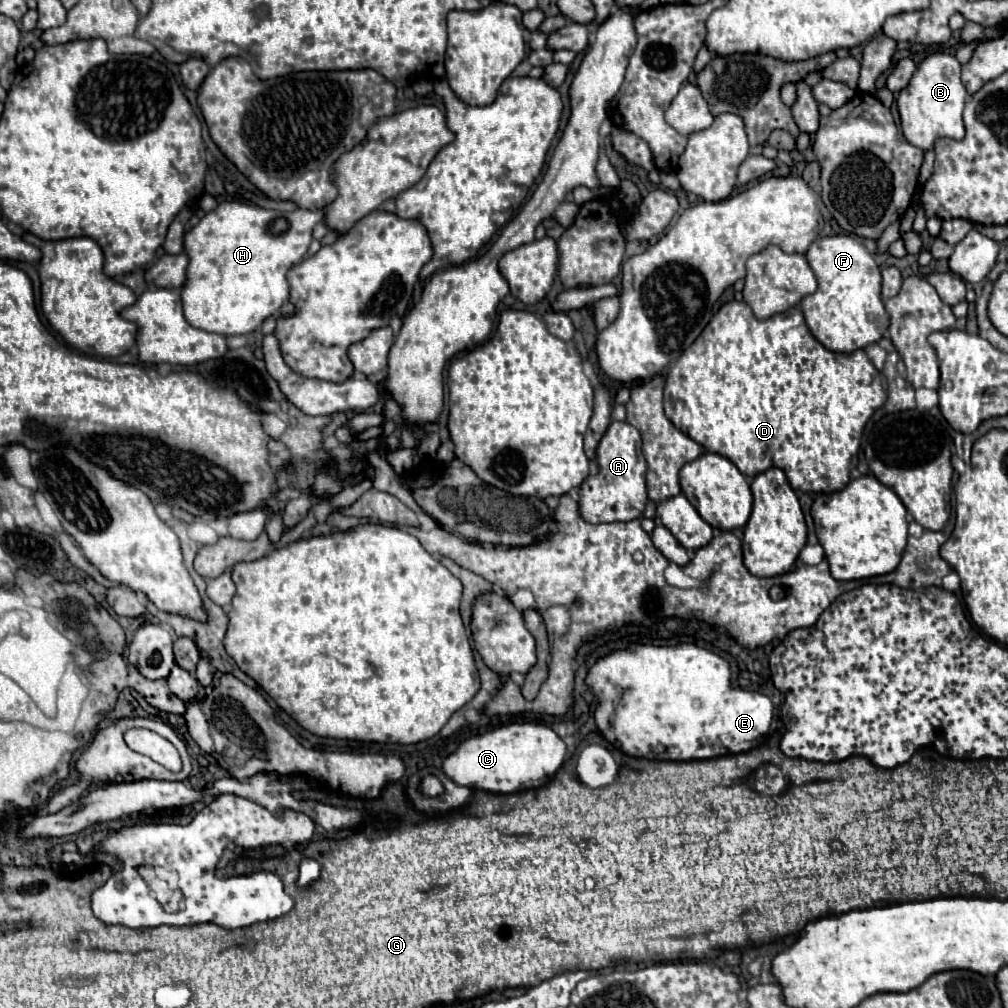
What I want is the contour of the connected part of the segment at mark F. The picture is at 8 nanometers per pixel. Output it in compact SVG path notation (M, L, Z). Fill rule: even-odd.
M851 235L819 237L811 243L805 257L819 283L815 293L801 299L813 337L837 353L851 353L877 343L889 327L889 315L881 299L881 271L865 245Z

